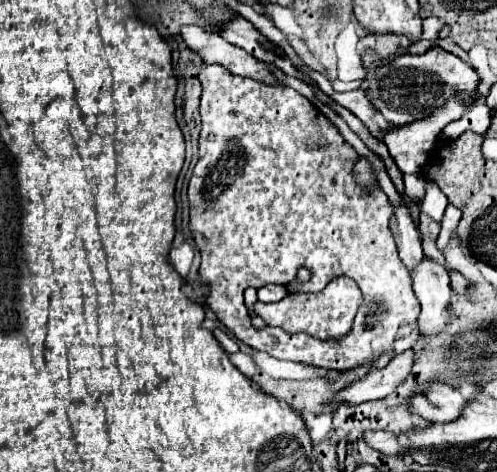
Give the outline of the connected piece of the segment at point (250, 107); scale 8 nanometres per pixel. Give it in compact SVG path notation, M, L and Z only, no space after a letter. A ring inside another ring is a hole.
M206 66L202 68L202 72L198 74L198 80L202 84L202 98L200 98L200 116L202 116L202 132L200 132L200 154L198 154L198 162L194 166L190 184L188 184L188 200L190 200L190 232L194 236L194 242L202 254L202 264L198 270L198 278L200 278L200 286L208 288L208 296L206 296L206 304L212 308L212 312L218 316L218 320L244 344L256 348L256 350L264 350L274 358L280 360L290 360L290 362L304 362L310 366L318 366L318 368L326 368L326 370L336 370L336 372L346 372L364 364L374 364L374 360L378 360L380 356L388 354L394 350L394 338L398 334L398 328L402 326L402 322L416 322L420 316L420 302L414 296L412 290L412 280L408 276L408 270L402 266L400 258L398 258L398 250L396 250L396 242L394 242L394 234L390 230L390 218L394 214L394 206L390 204L388 196L376 188L374 192L366 192L362 190L354 178L352 178L352 166L358 158L356 150L342 138L342 134L328 122L328 118L316 110L316 106L310 104L308 98L304 98L302 94L298 94L294 88L290 86L282 86L282 84L266 84L266 82L256 82L254 78L244 78L244 76L234 76L230 74L226 68L220 66ZM300 268L306 268L310 272L310 279L306 284L298 286L296 284L296 272ZM340 276L348 276L352 278L362 294L364 294L364 304L360 308L360 312L356 314L354 326L350 330L350 334L346 338L342 338L338 344L336 342L326 342L326 340L318 340L312 338L308 334L288 334L282 328L264 328L264 330L256 330L250 322L250 314L246 312L244 306L244 290L248 286L264 286L264 284L284 284L290 292L310 292L318 293L322 291L326 285L334 278Z

